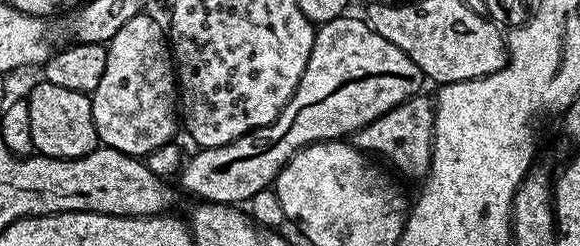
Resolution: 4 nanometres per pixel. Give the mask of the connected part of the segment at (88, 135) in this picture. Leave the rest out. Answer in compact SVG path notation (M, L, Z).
M39 80L32 88L31 95L26 95L25 101L29 108L33 144L42 157L83 158L90 150L100 145L88 95L72 92L69 88L60 88L59 85L49 84L46 80Z

